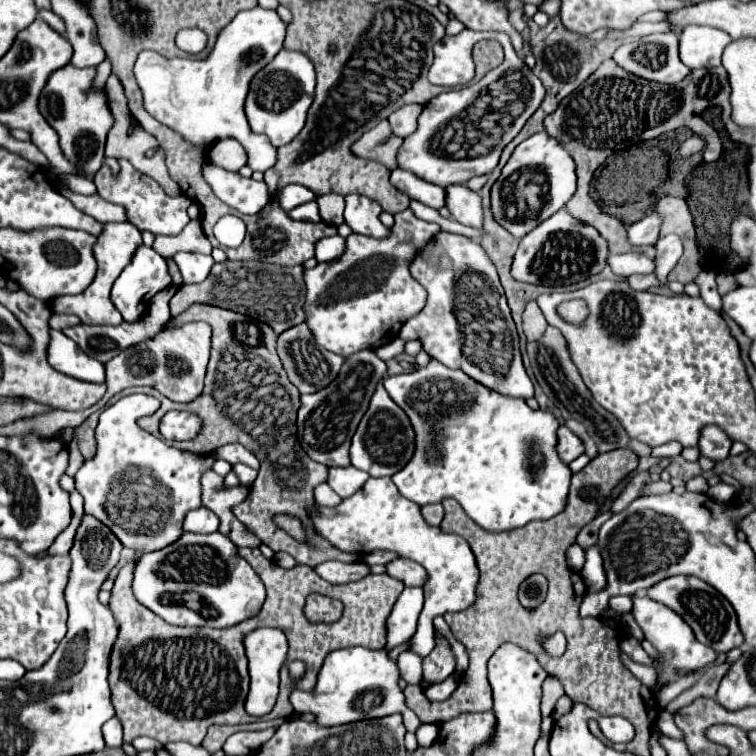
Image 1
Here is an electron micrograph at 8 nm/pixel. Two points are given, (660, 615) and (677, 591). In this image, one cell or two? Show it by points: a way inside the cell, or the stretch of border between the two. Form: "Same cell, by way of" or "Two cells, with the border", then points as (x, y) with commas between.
Two cells, with the border (644, 593), (648, 598), (661, 602), (674, 610), (688, 625)

